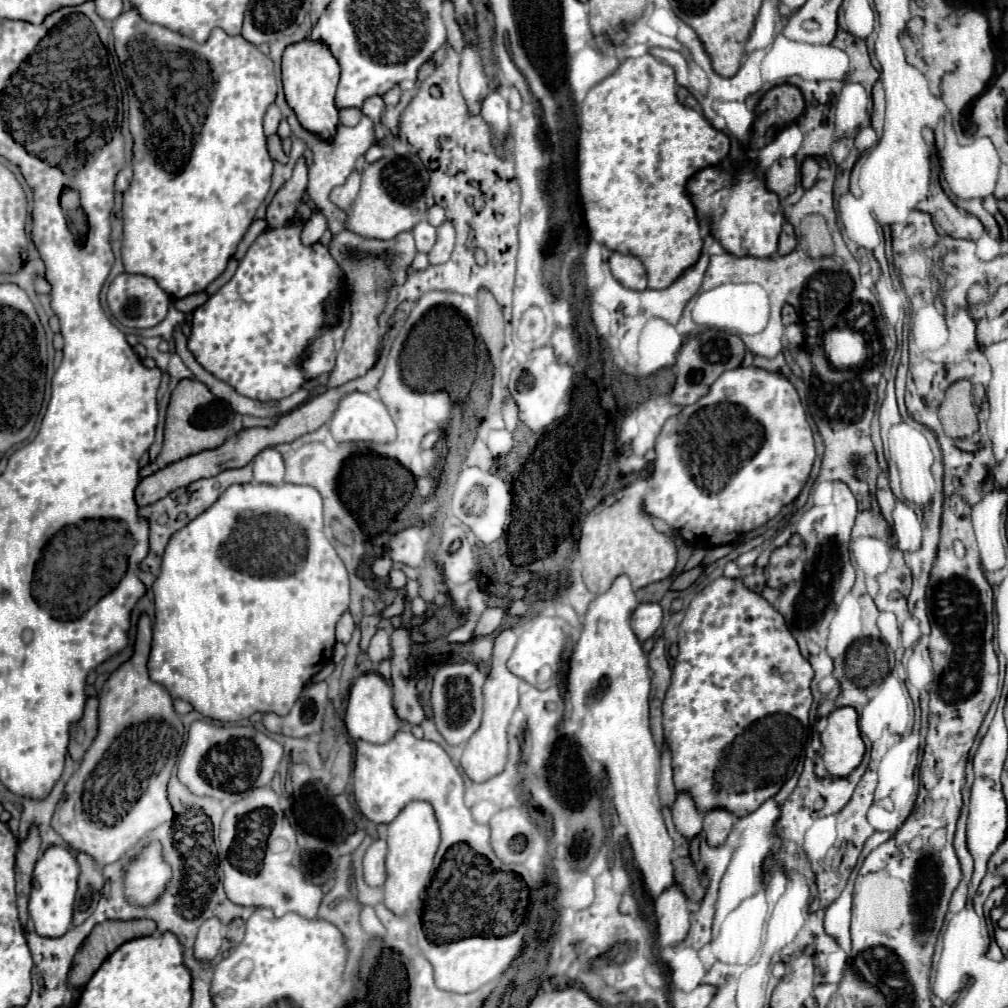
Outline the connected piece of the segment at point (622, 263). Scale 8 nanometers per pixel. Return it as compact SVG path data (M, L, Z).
M613 252L609 258L611 272L617 282L621 282L629 290L645 290L647 288L647 274L643 264L633 258L619 252Z

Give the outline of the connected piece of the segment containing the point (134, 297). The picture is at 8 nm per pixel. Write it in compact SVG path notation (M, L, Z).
M123 272L111 282L111 286L107 290L107 304L109 304L111 314L115 316L117 322L121 322L123 326L129 326L129 328L151 328L151 326L159 324L167 316L169 302L171 302L169 294L163 292L153 278L147 278L141 274Z

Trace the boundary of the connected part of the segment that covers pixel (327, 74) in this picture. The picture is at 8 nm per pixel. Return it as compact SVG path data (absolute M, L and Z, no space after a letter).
M301 40L289 44L283 52L283 86L289 106L309 132L323 140L331 140L339 126L339 110L335 106L335 90L339 82L339 64L321 40Z

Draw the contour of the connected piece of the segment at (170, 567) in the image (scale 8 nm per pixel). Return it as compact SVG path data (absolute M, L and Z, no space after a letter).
M235 484L227 488L209 510L205 510L201 516L191 520L177 534L173 534L163 554L161 572L153 584L153 596L155 596L157 620L153 626L153 646L149 656L151 680L163 684L173 698L191 702L193 708L207 718L221 720L221 722L237 722L249 718L255 712L273 712L285 716L293 708L305 684L325 664L331 662L333 646L335 646L335 624L349 606L349 578L333 544L327 538L323 538L323 502L321 502L321 494L313 486Z

